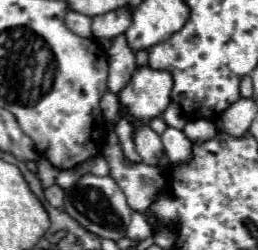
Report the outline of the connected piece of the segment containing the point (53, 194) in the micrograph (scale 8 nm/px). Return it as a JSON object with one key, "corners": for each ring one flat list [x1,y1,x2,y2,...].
{"corners":[[53,184,53,186,49,186,49,188,45,190,45,198,47,198,55,208,61,208,61,206,63,206,63,196,65,196,65,190,63,190,61,186,57,186,57,184]]}

